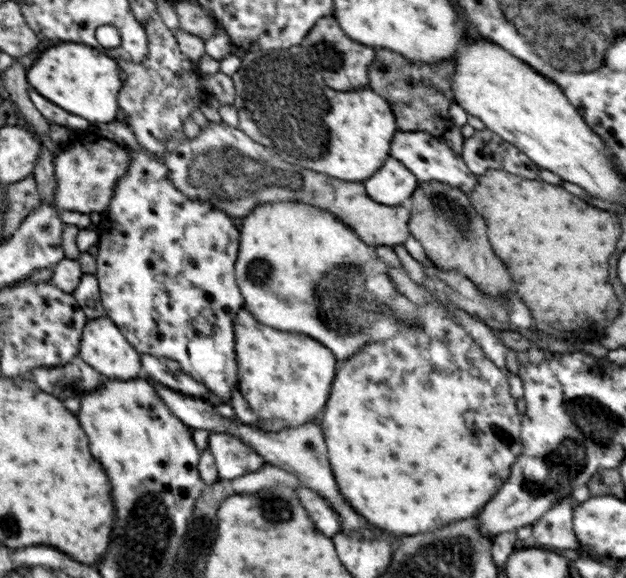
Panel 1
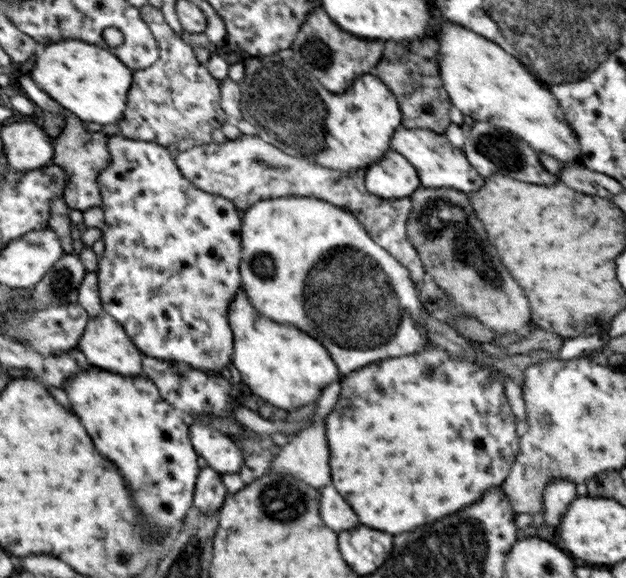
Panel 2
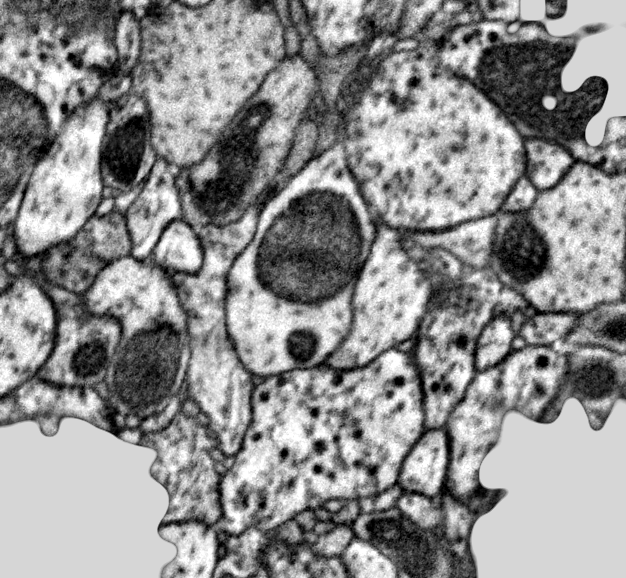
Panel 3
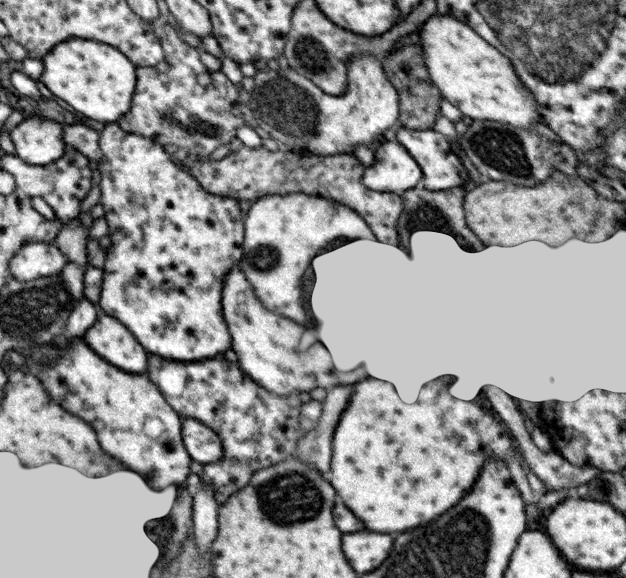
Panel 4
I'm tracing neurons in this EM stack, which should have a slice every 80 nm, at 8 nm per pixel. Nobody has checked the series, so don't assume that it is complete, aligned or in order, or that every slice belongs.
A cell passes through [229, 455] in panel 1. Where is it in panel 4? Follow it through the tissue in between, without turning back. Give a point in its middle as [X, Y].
[205, 446]

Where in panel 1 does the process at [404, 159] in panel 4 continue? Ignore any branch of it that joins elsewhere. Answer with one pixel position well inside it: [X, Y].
[393, 187]

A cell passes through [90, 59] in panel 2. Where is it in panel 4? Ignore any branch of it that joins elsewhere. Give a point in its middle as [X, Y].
[97, 80]

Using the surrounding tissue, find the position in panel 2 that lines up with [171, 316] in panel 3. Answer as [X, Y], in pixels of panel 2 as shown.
[329, 145]

